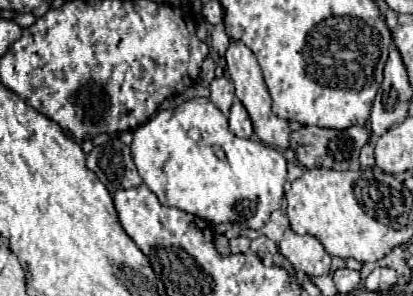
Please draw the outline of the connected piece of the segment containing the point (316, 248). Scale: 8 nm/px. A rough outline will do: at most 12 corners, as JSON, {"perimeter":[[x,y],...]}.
{"perimeter":[[288,228],[278,248],[310,278],[330,274],[330,254],[316,238]]}

